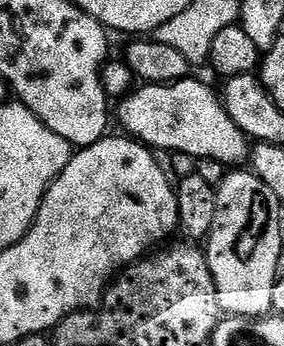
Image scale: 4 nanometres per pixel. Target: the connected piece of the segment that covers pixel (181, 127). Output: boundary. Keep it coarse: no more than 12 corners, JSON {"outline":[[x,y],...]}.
{"outline":[[195,80],[136,88],[120,123],[152,150],[228,167],[249,138]]}

